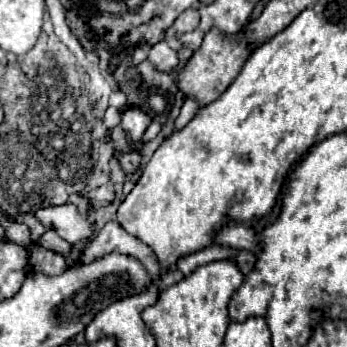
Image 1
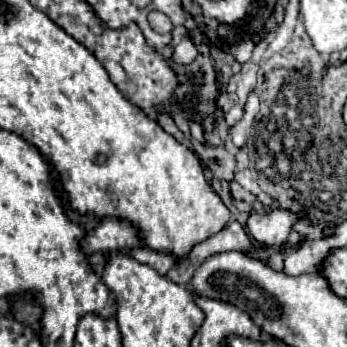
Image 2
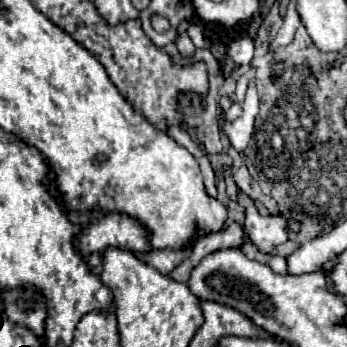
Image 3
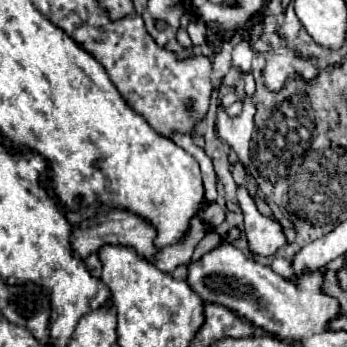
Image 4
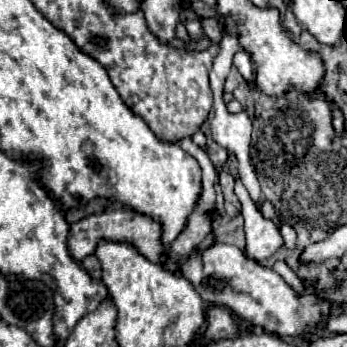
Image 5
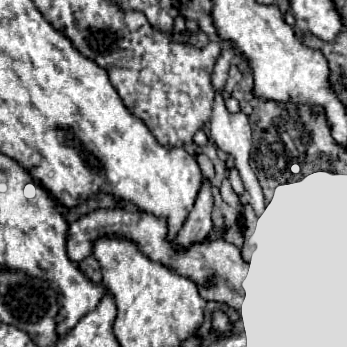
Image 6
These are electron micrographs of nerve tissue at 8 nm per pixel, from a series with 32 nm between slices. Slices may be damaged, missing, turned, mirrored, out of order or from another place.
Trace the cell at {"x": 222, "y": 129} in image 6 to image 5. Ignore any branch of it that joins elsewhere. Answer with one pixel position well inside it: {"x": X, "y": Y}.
{"x": 233, "y": 131}

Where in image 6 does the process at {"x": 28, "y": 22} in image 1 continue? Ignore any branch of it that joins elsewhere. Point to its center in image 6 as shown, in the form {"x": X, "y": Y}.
{"x": 312, "y": 10}

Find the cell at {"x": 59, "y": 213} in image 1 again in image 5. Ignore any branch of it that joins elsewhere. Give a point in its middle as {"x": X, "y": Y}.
{"x": 263, "y": 239}

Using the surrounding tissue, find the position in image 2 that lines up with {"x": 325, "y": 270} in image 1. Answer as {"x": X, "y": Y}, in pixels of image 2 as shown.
{"x": 21, "y": 270}

